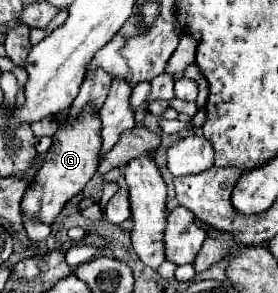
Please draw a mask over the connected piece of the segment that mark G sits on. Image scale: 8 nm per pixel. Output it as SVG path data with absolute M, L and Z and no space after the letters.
M87 112L87 116L79 116L75 124L67 118L57 118L59 130L53 136L53 146L47 156L47 164L37 172L35 180L29 184L23 200L21 200L21 214L29 218L37 218L45 224L53 224L63 206L77 196L91 176L97 172L99 166L99 148L101 148L101 124L97 112Z

